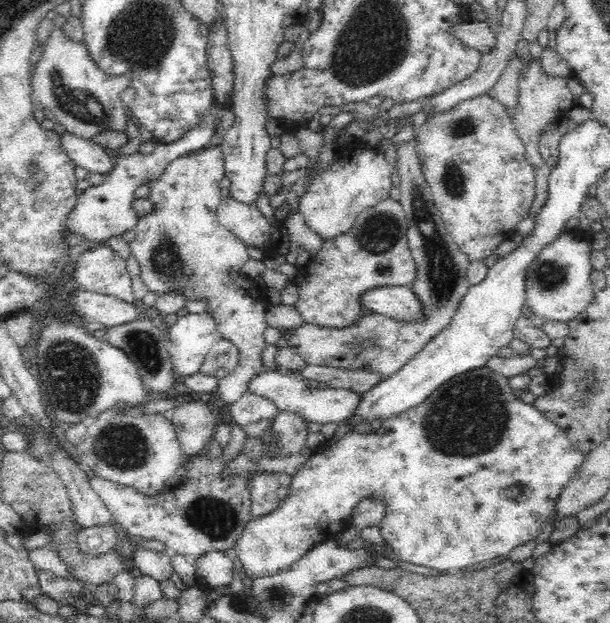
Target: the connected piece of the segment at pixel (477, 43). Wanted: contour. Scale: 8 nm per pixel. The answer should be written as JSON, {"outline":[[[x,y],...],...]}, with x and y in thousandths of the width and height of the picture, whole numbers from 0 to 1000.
{"outline":[[[774,30],[756,34],[734,51],[761,67],[762,74],[785,80],[789,85],[800,85],[813,69],[813,55],[797,34]]]}

